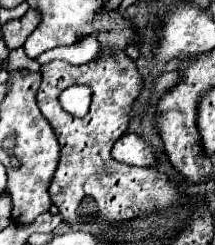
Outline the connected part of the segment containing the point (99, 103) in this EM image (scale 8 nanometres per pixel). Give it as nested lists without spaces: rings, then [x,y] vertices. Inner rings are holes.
[[[109,48],[101,52],[97,60],[81,66],[53,60],[41,66],[41,74],[43,82],[37,92],[37,106],[51,122],[61,144],[61,158],[49,194],[67,222],[73,224],[73,218],[77,218],[77,202],[81,202],[81,198],[97,198],[97,210],[101,210],[101,214],[109,214],[109,220],[129,220],[151,210],[163,210],[181,200],[181,194],[175,190],[175,184],[167,180],[167,176],[157,170],[121,164],[109,154],[113,142],[125,134],[131,104],[143,84],[135,62],[125,54],[125,50]],[[75,84],[85,84],[93,90],[91,108],[83,120],[63,112],[59,104],[59,94]]]

